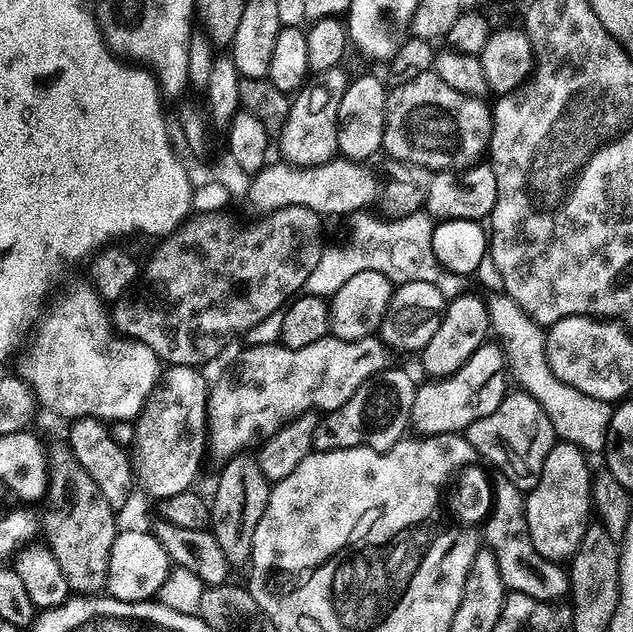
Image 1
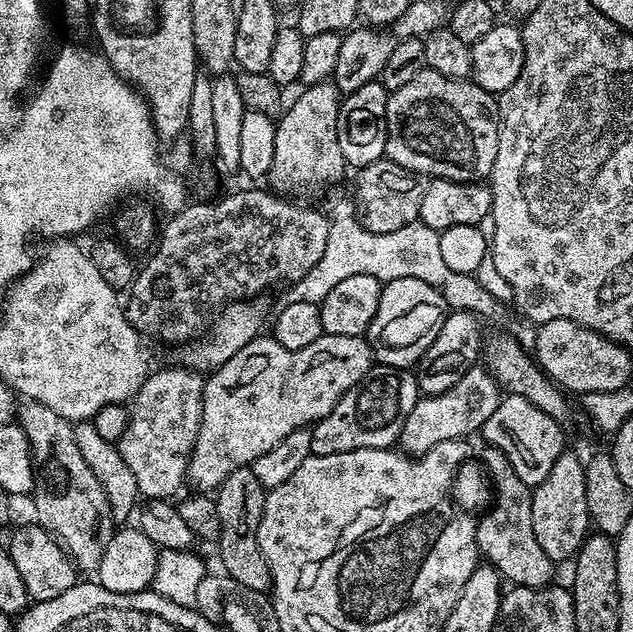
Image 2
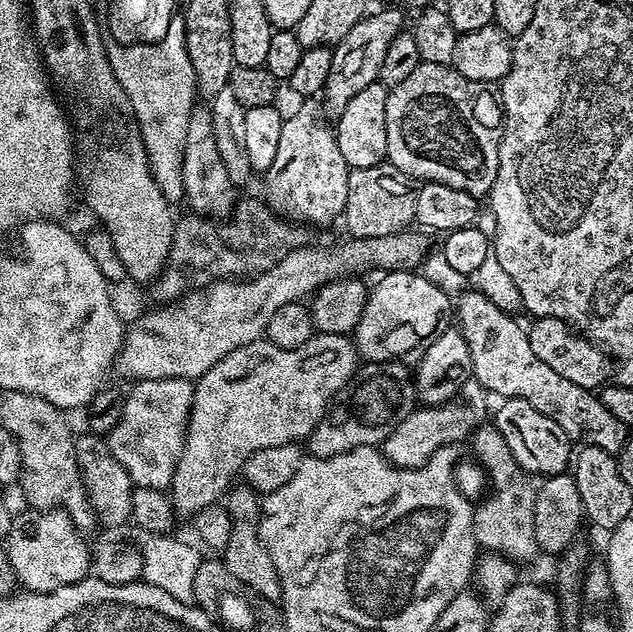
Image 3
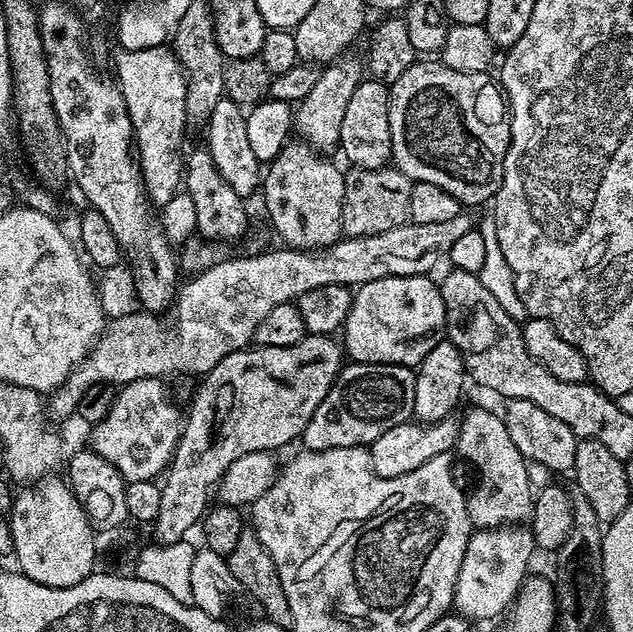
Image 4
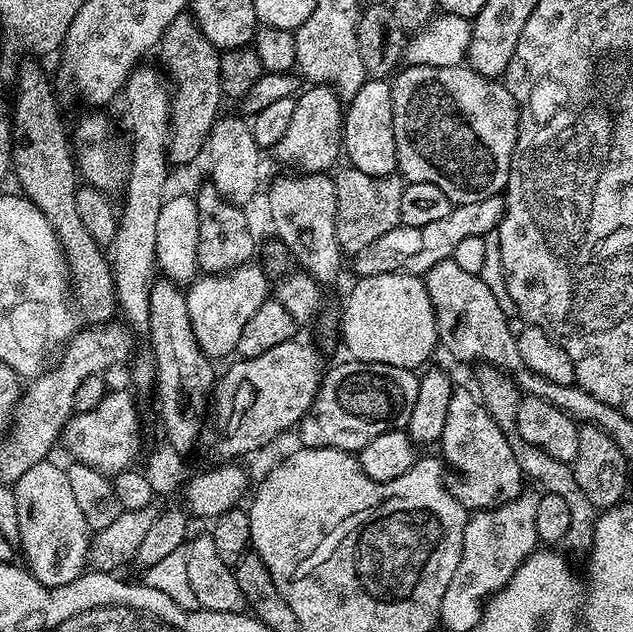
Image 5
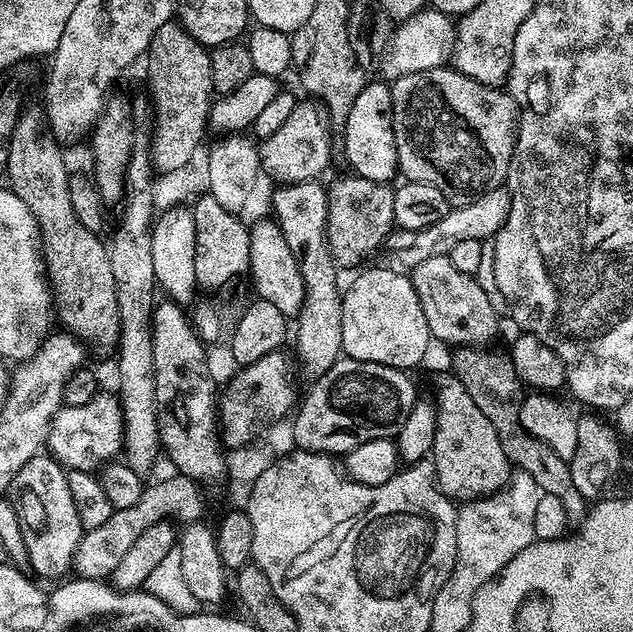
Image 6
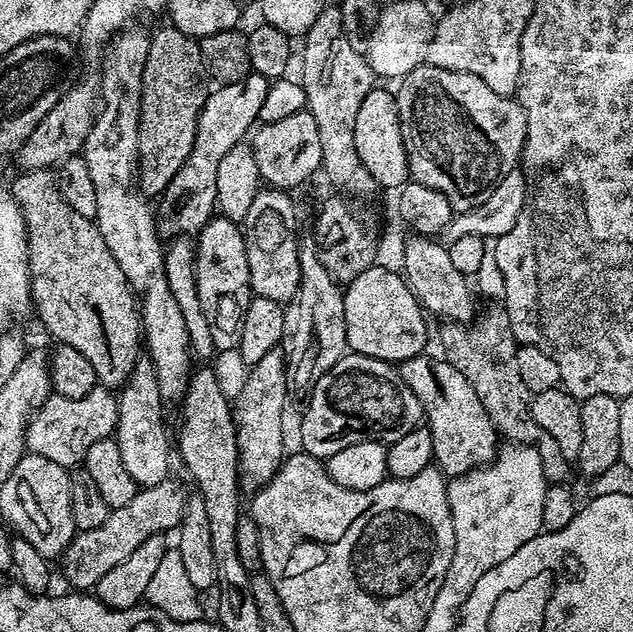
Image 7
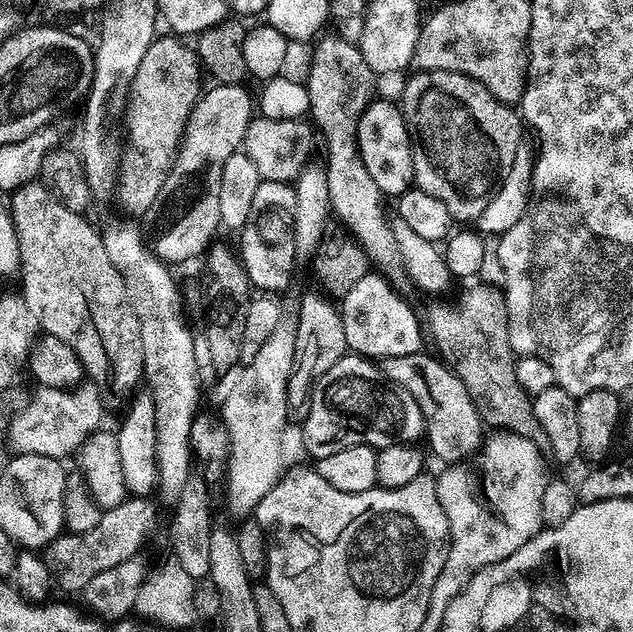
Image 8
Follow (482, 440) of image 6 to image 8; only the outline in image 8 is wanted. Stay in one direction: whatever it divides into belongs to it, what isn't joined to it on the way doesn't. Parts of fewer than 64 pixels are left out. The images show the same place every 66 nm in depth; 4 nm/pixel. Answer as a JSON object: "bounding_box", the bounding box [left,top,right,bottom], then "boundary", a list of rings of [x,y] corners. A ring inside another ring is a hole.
{"bounding_box":[382,350,482,465],"boundary":[[[421,350],[402,358],[386,358],[382,361],[382,374],[414,394],[414,402],[418,402],[424,415],[426,441],[433,454],[444,460],[445,465],[455,464],[469,459],[482,443],[480,411],[456,373],[443,359],[427,356],[426,352]]]}

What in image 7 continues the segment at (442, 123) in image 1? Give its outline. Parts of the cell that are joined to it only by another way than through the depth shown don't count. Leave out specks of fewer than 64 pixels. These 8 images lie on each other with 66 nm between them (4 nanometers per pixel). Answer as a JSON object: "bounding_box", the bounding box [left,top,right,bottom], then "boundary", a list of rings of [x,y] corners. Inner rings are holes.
{"bounding_box":[394,66,528,213],"boundary":[[[431,66],[416,68],[411,74],[403,77],[403,79],[399,81],[399,84],[400,89],[396,92],[394,111],[400,120],[400,133],[406,146],[408,171],[411,179],[417,184],[430,186],[430,190],[438,190],[442,194],[446,194],[450,206],[457,213],[468,212],[472,208],[482,206],[486,200],[490,198],[491,192],[502,182],[506,174],[510,174],[511,171],[518,168],[524,155],[524,139],[528,133],[528,119],[524,113],[524,108],[520,105],[519,99],[511,96],[503,96],[502,94],[494,94],[494,90],[490,90],[490,86],[486,86],[486,82],[482,82],[482,78],[478,78],[469,72],[446,70],[445,68],[434,68]]]}

